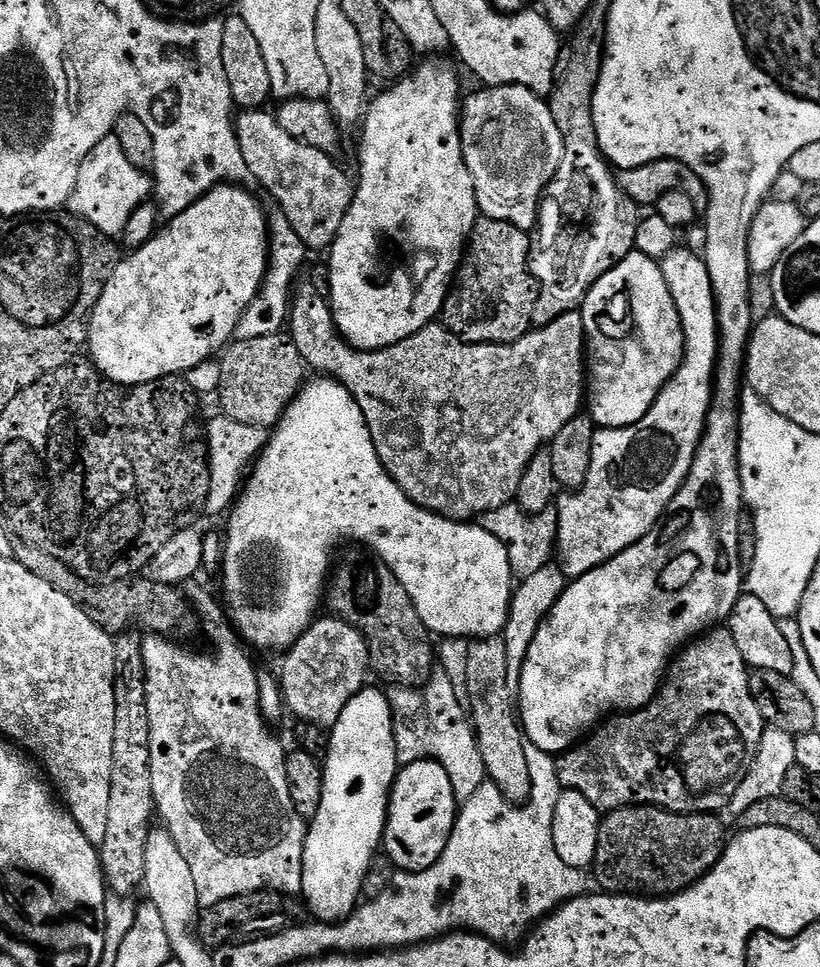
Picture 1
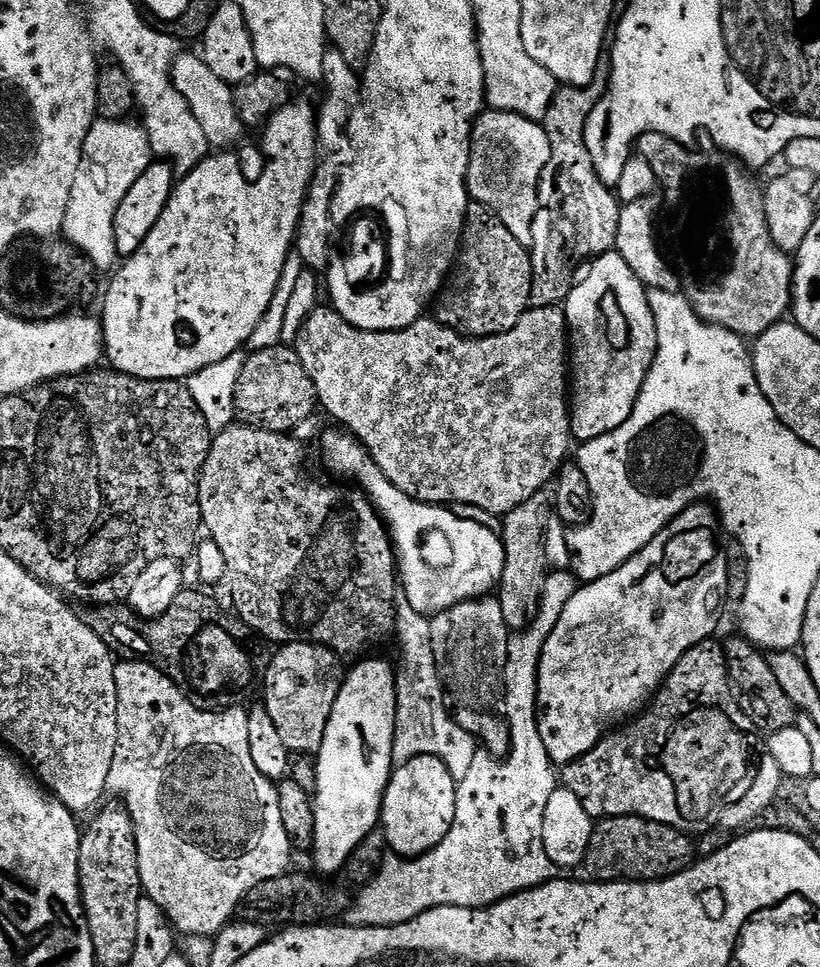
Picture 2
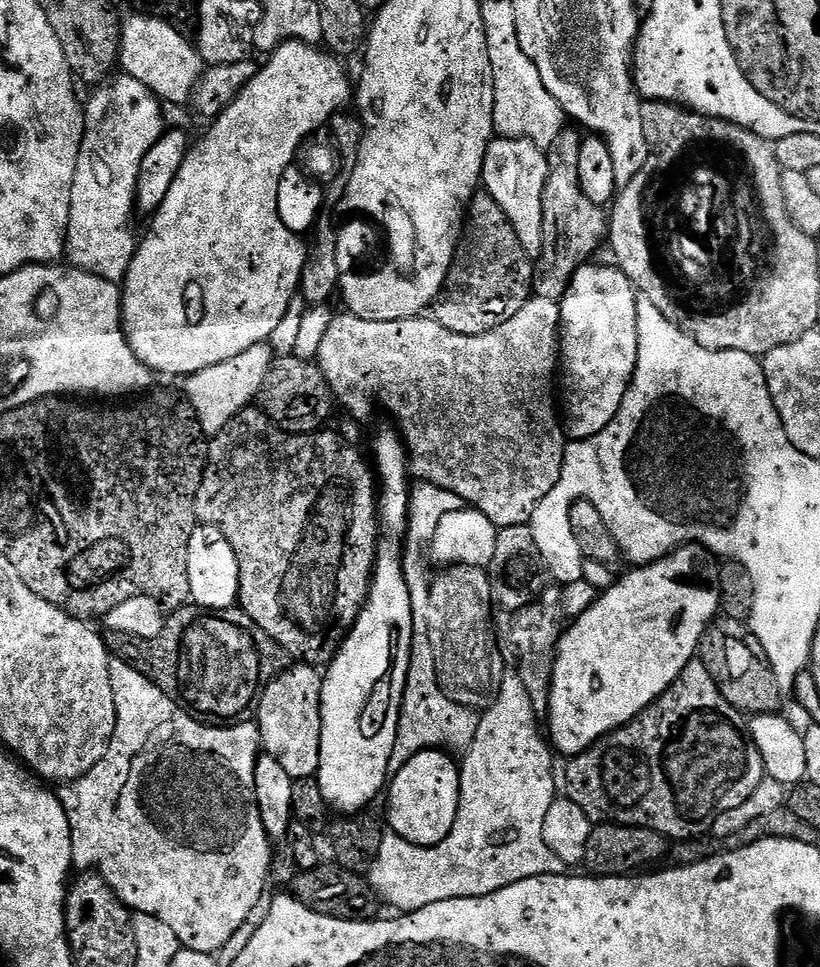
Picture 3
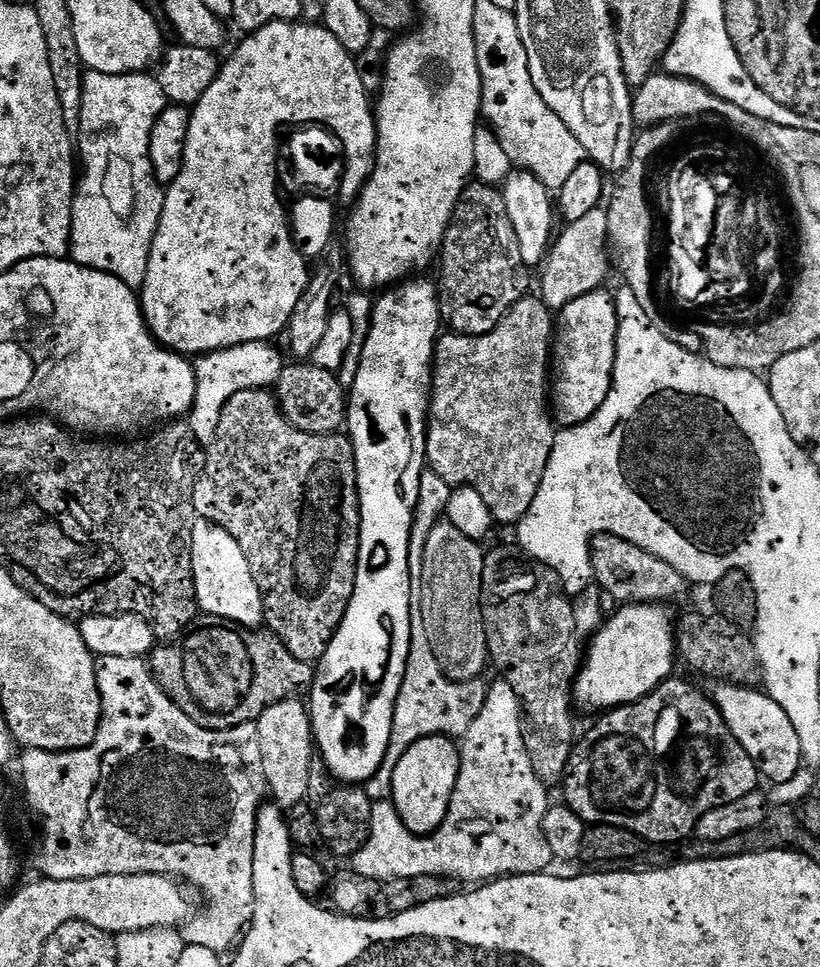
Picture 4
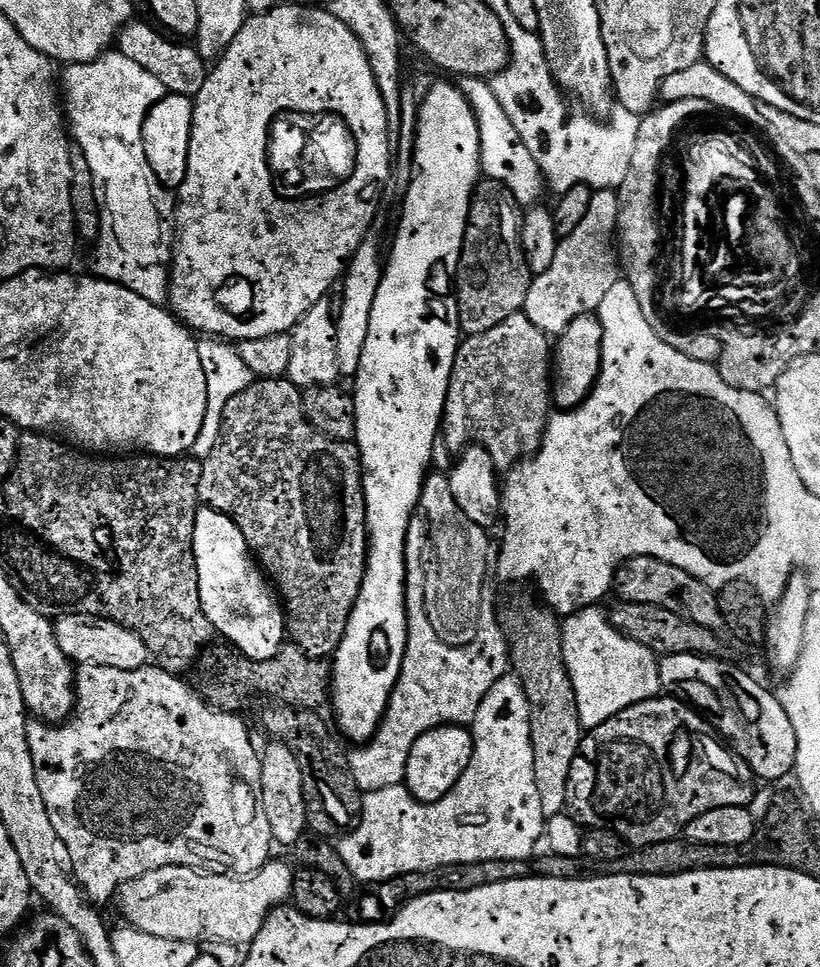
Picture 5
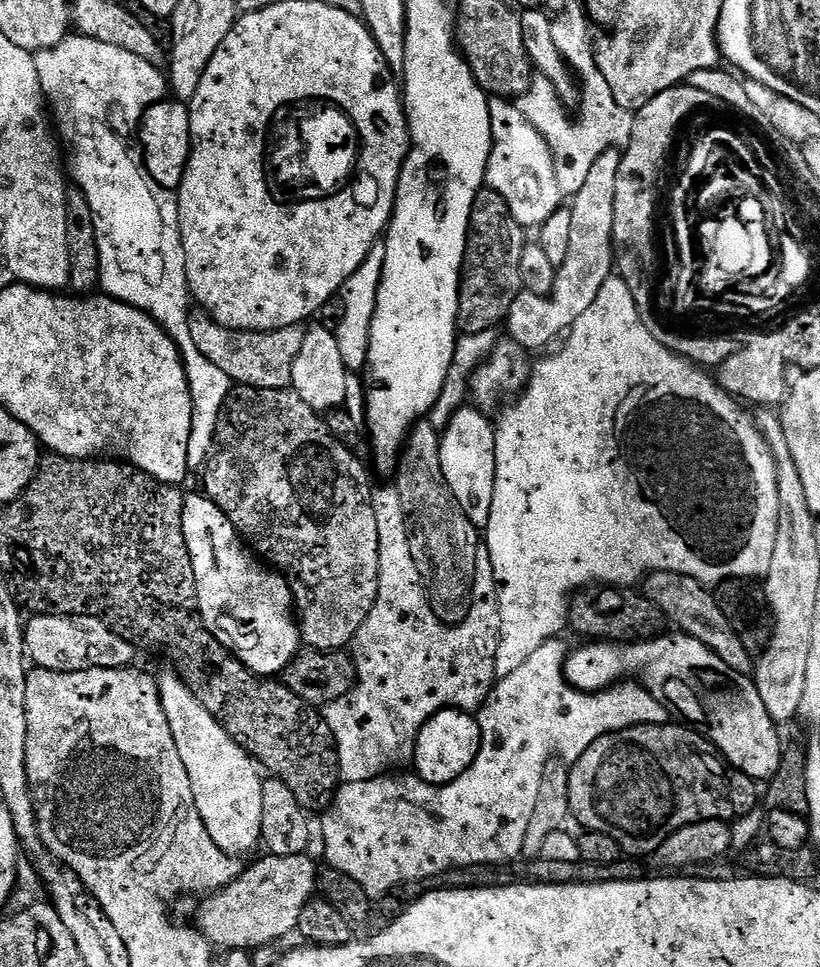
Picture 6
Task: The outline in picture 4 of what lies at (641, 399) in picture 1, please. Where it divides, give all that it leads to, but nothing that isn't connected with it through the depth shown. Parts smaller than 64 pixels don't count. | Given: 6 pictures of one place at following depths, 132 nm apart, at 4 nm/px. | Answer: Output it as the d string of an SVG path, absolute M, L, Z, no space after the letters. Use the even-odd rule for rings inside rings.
M597 290L574 299L562 311L564 332L554 336L554 351L550 357L550 411L560 428L573 428L586 422L606 402L612 389L616 339L618 338L618 310L613 293Z

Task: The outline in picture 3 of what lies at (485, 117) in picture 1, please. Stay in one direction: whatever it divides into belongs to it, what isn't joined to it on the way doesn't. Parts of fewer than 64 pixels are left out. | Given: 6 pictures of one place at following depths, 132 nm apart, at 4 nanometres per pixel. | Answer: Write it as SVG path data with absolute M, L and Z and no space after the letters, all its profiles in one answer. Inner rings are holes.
M509 136L494 138L488 144L484 159L483 191L489 192L502 206L502 214L510 218L514 226L514 234L518 234L518 242L522 242L522 250L534 262L542 254L542 190L546 190L548 177L548 157L545 149L529 140L519 140Z

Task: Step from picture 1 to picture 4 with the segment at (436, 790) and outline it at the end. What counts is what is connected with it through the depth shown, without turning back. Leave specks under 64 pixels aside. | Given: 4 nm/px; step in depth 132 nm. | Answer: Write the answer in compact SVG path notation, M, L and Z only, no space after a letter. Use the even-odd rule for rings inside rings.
M431 736L422 738L398 758L398 767L394 770L392 779L391 804L395 806L396 813L401 822L416 836L431 836L442 826L446 814L450 810L450 798L456 789L458 774L460 773L460 749L455 739L446 736Z

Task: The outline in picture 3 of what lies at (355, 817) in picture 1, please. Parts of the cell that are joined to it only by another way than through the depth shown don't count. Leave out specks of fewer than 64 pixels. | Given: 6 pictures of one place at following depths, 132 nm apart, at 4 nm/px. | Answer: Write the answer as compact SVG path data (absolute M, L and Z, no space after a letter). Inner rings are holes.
M395 431L380 432L372 444L374 472L378 477L378 519L380 539L376 545L376 566L372 573L372 588L356 624L344 637L332 663L327 665L322 679L322 738L320 739L320 770L318 779L324 801L340 814L356 814L376 795L385 791L390 777L390 754L394 750L394 738L398 730L400 707L406 690L406 674L410 670L412 649L412 615L410 614L410 590L406 590L406 578L402 574L402 545L408 530L408 489L410 473L406 445Z

